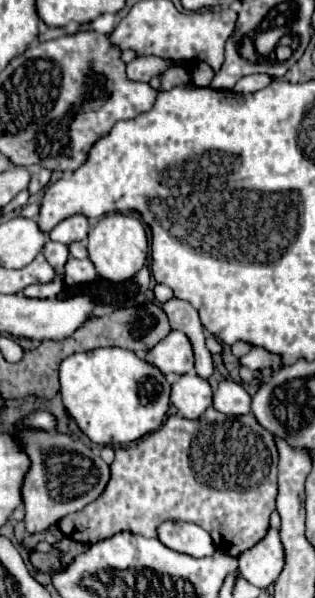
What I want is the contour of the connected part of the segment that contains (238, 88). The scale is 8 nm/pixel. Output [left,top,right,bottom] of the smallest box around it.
[235,74,271,92]

